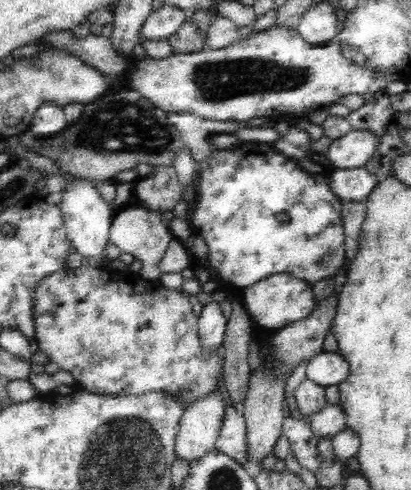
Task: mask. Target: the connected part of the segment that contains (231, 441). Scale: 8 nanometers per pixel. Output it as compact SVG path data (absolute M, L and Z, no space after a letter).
M227 406L225 410L224 424L220 428L220 436L215 443L215 448L240 464L250 462L247 456L246 419L242 409Z

